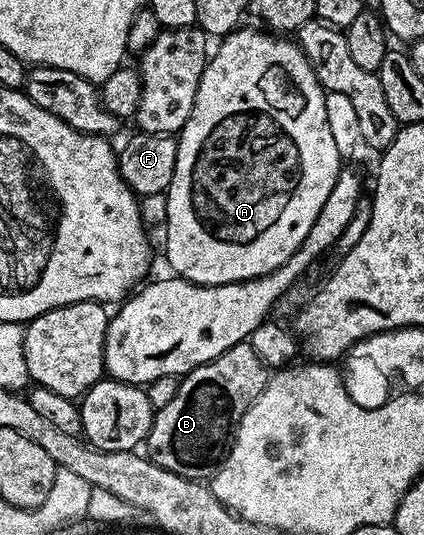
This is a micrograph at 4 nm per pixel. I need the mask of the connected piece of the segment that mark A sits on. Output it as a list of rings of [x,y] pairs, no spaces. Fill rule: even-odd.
[[[241,25],[223,36],[217,42],[220,43],[217,47],[215,44],[208,64],[204,67],[202,81],[198,81],[194,109],[190,109],[190,117],[178,133],[178,161],[174,161],[174,177],[170,177],[170,185],[166,192],[168,204],[166,221],[162,228],[164,255],[172,266],[173,276],[198,285],[226,285],[257,279],[269,275],[274,269],[290,261],[290,257],[294,257],[294,253],[306,241],[306,233],[310,233],[318,213],[322,213],[322,205],[326,205],[326,197],[330,197],[330,189],[334,189],[334,181],[338,181],[338,173],[342,170],[342,158],[337,146],[334,145],[329,122],[326,121],[326,92],[318,81],[310,61],[302,53],[299,43],[291,38],[281,37],[264,29],[259,30],[255,31],[252,27]]]

